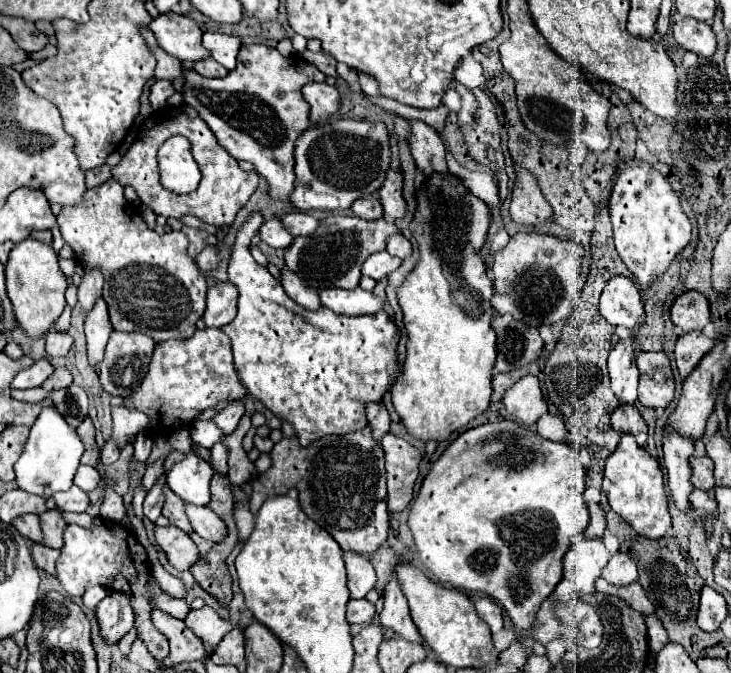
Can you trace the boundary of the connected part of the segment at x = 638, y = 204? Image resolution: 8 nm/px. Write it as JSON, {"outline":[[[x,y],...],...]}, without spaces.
{"outline":[[[621,158],[617,162],[609,196],[609,216],[615,232],[615,248],[643,290],[661,278],[675,256],[691,242],[693,226],[683,212],[679,194],[667,176],[643,160]]]}

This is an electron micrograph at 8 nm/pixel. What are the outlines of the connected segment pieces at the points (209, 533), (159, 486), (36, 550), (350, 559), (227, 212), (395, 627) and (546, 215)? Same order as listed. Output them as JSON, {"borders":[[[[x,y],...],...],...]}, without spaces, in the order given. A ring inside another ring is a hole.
{"borders":[[[[187,504],[185,506],[187,510],[187,516],[189,516],[189,522],[193,526],[193,530],[201,536],[201,538],[207,538],[211,542],[221,542],[225,540],[227,536],[227,526],[225,522],[213,514],[209,510],[209,506],[195,506],[195,504]]],[[[165,476],[159,478],[153,488],[149,490],[149,494],[145,496],[145,502],[143,502],[143,514],[155,522],[159,516],[161,516],[161,506],[165,504],[165,494],[163,494],[163,488],[165,488]]],[[[31,542],[31,552],[33,552],[33,562],[37,568],[49,572],[49,574],[55,574],[55,558],[59,556],[59,550],[53,550],[53,548],[47,548],[43,544],[37,544],[37,542]]],[[[345,554],[347,564],[347,586],[351,592],[351,598],[363,598],[377,582],[375,570],[367,556],[361,554]]],[[[181,106],[181,108],[161,108],[157,112],[153,112],[139,128],[139,136],[133,142],[133,146],[123,154],[121,162],[117,166],[111,168],[113,170],[113,178],[121,184],[121,186],[131,186],[135,188],[139,200],[143,204],[147,204],[155,214],[161,214],[165,218],[181,218],[181,216],[195,216],[205,224],[211,226],[231,226],[235,222],[237,212],[245,206],[245,202],[251,198],[251,194],[257,190],[259,184],[259,174],[255,170],[245,172],[243,168],[239,168],[237,160],[233,156],[229,156],[217,142],[213,132],[209,130],[209,126],[199,118],[197,110],[191,106]],[[181,134],[185,138],[189,138],[191,142],[191,152],[193,158],[199,164],[201,170],[201,182],[197,186],[197,190],[189,192],[189,194],[173,194],[169,190],[165,190],[159,182],[159,174],[157,174],[157,162],[155,162],[155,154],[157,148],[167,140],[167,136],[175,136]]],[[[391,574],[389,580],[387,580],[385,598],[383,598],[383,600],[385,600],[385,608],[383,608],[381,616],[379,616],[379,618],[381,618],[381,624],[383,624],[385,628],[391,628],[391,630],[395,632],[395,636],[425,646],[423,636],[419,634],[417,626],[415,626],[413,620],[411,620],[409,606],[407,606],[407,598],[403,596],[395,574]]],[[[519,170],[511,192],[511,218],[517,224],[539,224],[553,216],[549,202],[543,198],[537,180],[527,172]]]]}

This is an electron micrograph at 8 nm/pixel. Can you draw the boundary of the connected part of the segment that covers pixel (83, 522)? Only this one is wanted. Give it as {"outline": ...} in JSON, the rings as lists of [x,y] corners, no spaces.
{"outline":[[[59,510],[59,512],[61,512],[61,518],[65,518],[67,524],[79,524],[79,526],[83,526],[83,528],[91,524],[91,516],[85,514],[85,512],[81,512],[81,514],[69,514],[69,512],[65,512],[65,510]]]}

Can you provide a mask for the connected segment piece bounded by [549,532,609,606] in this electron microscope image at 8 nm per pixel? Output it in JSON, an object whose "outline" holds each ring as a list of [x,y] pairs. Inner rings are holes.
{"outline":[[[584,532],[569,538],[569,550],[563,560],[563,578],[549,596],[555,602],[555,606],[597,592],[595,580],[607,566],[609,552],[603,540],[587,540],[587,538],[584,540],[584,538]]]}

